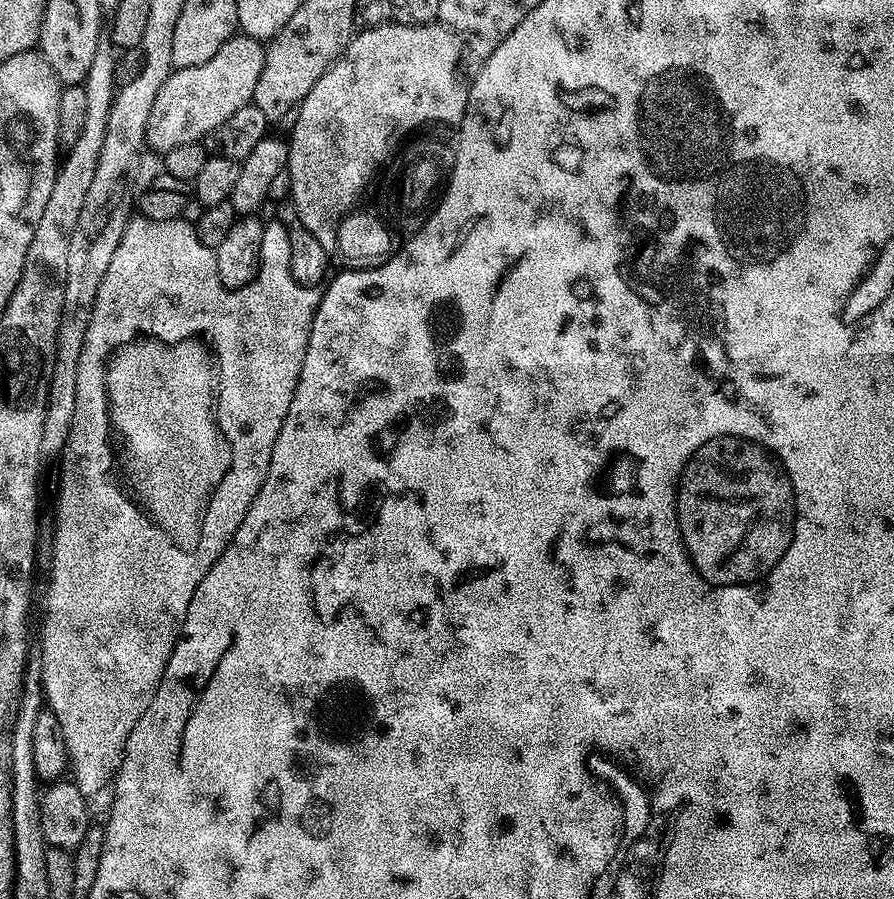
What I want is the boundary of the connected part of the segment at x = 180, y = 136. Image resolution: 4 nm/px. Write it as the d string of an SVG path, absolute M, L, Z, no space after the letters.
M237 34L228 39L226 46L222 46L222 50L218 50L210 62L172 71L166 82L162 82L162 90L158 90L158 98L154 98L154 106L150 109L150 122L146 122L147 147L151 151L153 148L157 154L163 154L174 150L174 146L186 146L186 142L203 141L204 136L226 122L232 114L251 104L254 86L258 86L258 78L262 74L264 49L265 45L253 36Z

